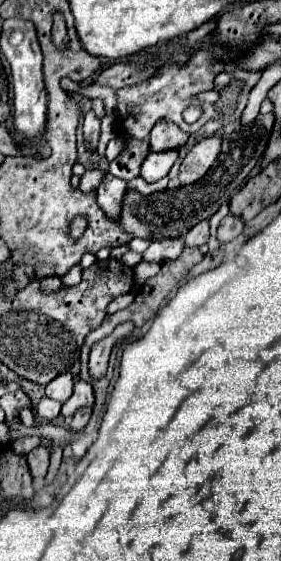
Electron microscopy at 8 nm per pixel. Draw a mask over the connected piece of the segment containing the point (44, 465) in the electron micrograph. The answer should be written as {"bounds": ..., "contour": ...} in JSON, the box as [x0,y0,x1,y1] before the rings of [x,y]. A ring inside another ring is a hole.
{"bounds":[28,446,50,478],"contour":[[[38,446],[28,452],[28,466],[34,478],[44,478],[48,472],[48,462],[50,462],[50,450],[46,446]]]}

